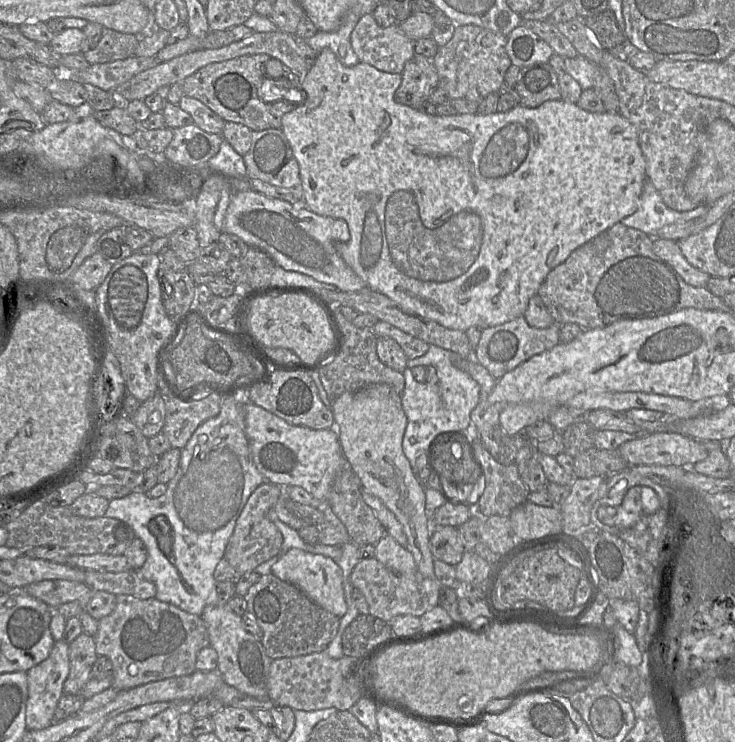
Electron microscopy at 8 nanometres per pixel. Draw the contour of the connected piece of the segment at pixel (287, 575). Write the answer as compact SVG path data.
M292 548L272 566L271 573L296 586L311 601L335 616L341 618L346 613L347 605L344 598L342 570L333 559Z

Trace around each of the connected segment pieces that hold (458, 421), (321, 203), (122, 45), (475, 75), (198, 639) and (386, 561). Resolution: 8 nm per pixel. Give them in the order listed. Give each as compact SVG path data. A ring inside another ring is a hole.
M430 345L423 356L408 359L407 368L402 373L405 387L401 394L401 403L407 417L402 449L412 468L418 456L428 453L430 445L438 435L461 433L469 428L471 412L479 403L480 385L467 372L455 366L456 359L463 358L452 351ZM418 365L433 366L439 379L438 384L416 381L411 368Z
M324 48L301 78L300 90L305 97L304 102L282 116L281 130L299 165L302 205L318 215L346 221L350 240L336 243L336 250L368 288L386 295L403 311L461 331L470 327L495 327L522 317L529 300L537 294L551 270L563 263L574 250L638 210L647 178L646 161L636 128L619 112L591 113L576 103L559 99L546 101L536 108L517 104L507 112L487 115L428 115L395 101L394 94L401 80L401 73L383 72L362 62L352 67L344 66L332 50Z
M104 28L97 46L83 53L89 64L109 63L126 59L135 53L139 36Z
M457 25L450 41L439 47L433 58L438 85L451 99L466 99L476 103L490 93L504 89L505 73L512 65L506 52L508 37L476 26Z
M117 595L117 604L111 614L101 618L94 636L98 656L108 657L113 665L112 688L117 691L132 689L150 682L187 676L196 669L197 654L210 646L209 633L201 616L190 614L158 599L139 599L131 595Z
M386 534L375 544L375 558L386 567L400 574L417 572L411 552Z

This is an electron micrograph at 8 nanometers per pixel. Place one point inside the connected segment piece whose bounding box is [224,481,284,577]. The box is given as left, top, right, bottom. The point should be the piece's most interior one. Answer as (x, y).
(255, 539)

